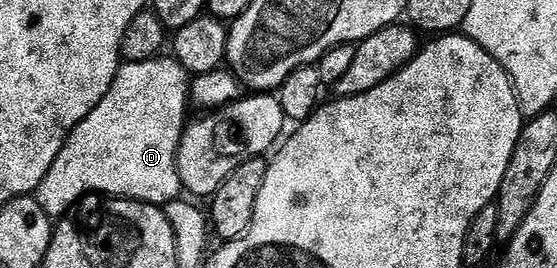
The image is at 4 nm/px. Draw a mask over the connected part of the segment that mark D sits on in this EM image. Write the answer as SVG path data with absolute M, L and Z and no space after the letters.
M158 57L138 63L122 62L103 101L99 101L99 105L95 105L95 109L91 109L84 121L69 134L59 157L55 157L51 169L47 169L47 177L43 177L37 186L35 198L43 213L47 213L54 221L60 220L70 214L69 210L84 195L92 191L104 197L133 199L136 203L154 205L164 205L182 198L183 188L177 172L177 150L181 144L181 134L187 126L185 110L191 107L190 82L189 72L172 57Z

